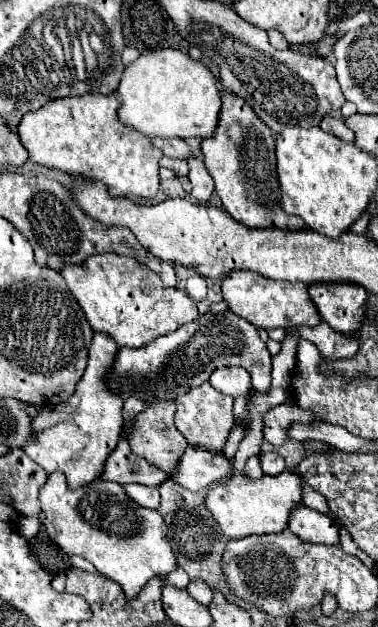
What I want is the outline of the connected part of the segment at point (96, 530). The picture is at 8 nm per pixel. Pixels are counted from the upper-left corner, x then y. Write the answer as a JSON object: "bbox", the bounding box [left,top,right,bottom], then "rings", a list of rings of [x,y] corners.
{"bbox":[39,472,179,600],"rings":[[[53,472],[41,486],[39,500],[43,526],[49,538],[63,552],[83,556],[97,572],[117,582],[127,600],[133,600],[151,578],[165,576],[179,566],[161,514],[133,504],[117,482],[93,480],[93,484],[87,484],[85,488],[69,490],[65,474]]]}

